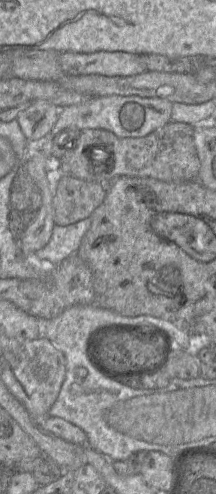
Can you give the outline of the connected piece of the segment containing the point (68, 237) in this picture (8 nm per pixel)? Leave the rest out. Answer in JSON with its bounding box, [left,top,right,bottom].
[33,217,91,266]

